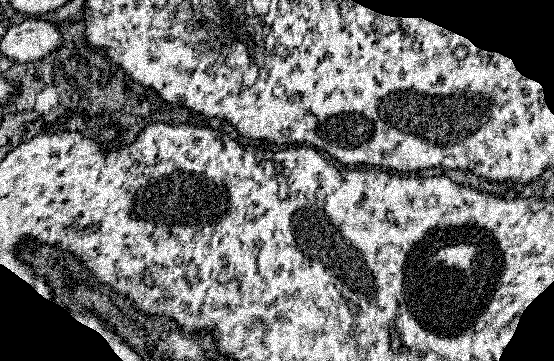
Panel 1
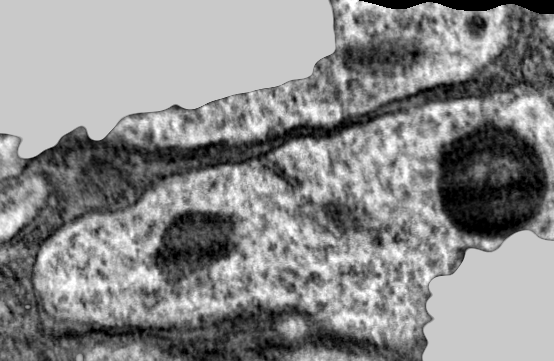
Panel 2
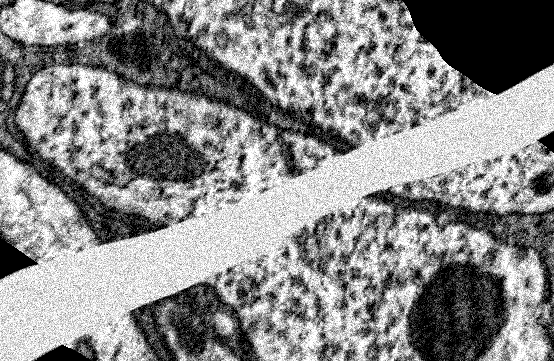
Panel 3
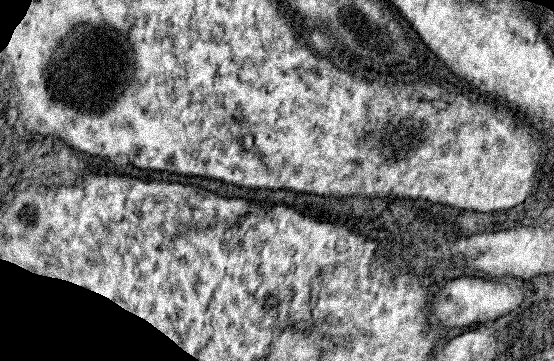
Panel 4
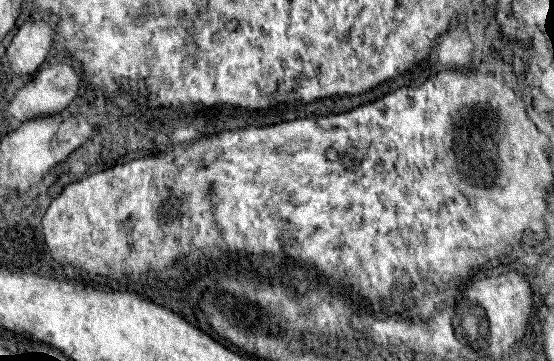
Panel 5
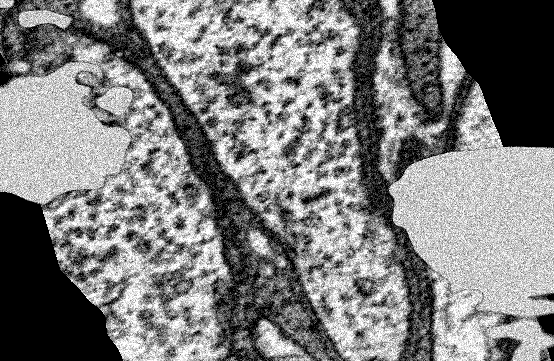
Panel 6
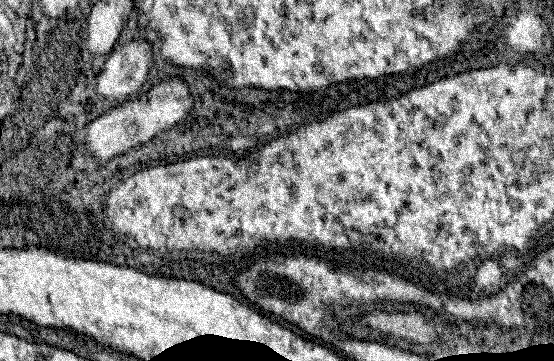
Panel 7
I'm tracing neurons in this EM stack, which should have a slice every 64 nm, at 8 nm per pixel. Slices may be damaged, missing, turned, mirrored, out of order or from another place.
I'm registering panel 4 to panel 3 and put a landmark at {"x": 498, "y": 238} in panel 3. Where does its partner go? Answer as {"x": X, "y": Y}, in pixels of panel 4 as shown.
{"x": 62, "y": 145}

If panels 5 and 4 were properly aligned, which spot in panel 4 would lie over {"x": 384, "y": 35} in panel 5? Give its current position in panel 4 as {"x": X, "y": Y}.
{"x": 125, "y": 222}

